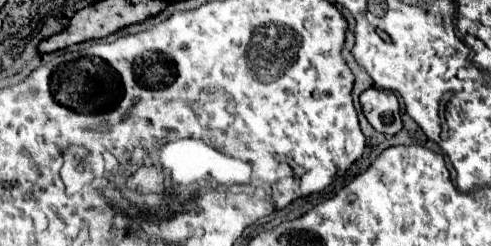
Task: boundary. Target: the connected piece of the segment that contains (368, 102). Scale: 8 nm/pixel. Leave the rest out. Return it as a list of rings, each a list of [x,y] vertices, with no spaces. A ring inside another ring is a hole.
[[[370,88],[360,94],[360,104],[362,104],[364,116],[374,126],[374,130],[378,130],[386,136],[394,136],[402,130],[398,100],[392,92],[382,92],[382,90]],[[366,106],[372,106],[372,110],[366,110]]]

